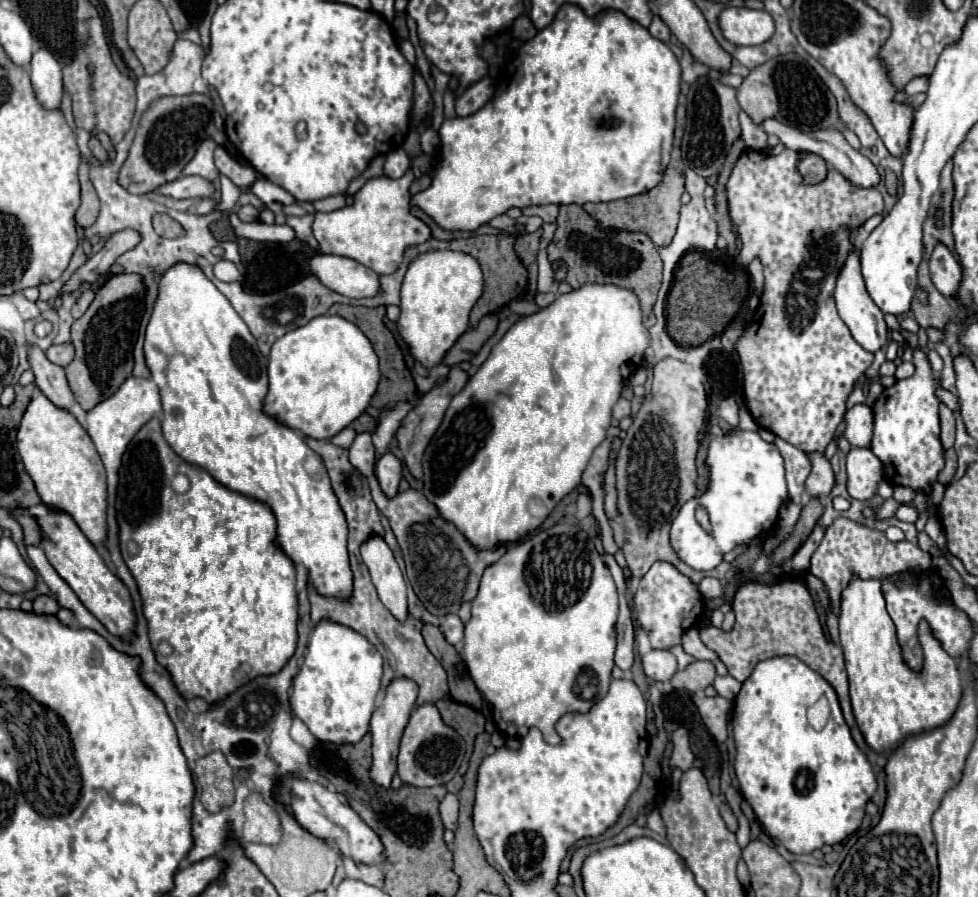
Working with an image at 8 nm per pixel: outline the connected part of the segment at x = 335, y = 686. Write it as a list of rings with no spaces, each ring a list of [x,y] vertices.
[[[323,619],[315,625],[301,671],[293,679],[293,695],[289,697],[291,713],[301,719],[319,741],[357,743],[369,731],[381,675],[383,659],[363,635]]]

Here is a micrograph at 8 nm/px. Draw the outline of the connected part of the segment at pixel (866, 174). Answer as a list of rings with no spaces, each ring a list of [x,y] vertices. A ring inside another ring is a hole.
[[[763,119],[761,121],[761,127],[767,135],[777,135],[779,141],[787,147],[787,149],[793,149],[793,151],[813,151],[817,155],[821,155],[831,167],[835,167],[839,173],[843,173],[851,183],[855,185],[861,185],[865,189],[869,187],[877,187],[881,183],[881,175],[877,173],[877,167],[865,157],[861,155],[859,151],[855,151],[839,131],[835,129],[827,129],[827,131],[815,131],[815,133],[805,133],[805,131],[799,131],[795,127],[789,127],[789,125],[783,125],[775,119]]]

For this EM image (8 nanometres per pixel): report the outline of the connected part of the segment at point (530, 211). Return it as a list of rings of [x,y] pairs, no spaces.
[[[537,205],[537,207],[525,207],[523,215],[537,215],[541,217],[545,223],[555,223],[559,213],[557,205]]]

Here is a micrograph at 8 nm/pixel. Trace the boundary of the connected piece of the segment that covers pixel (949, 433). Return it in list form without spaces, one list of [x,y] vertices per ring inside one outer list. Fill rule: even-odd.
[[[943,403],[939,405],[939,419],[941,419],[941,443],[945,449],[949,449],[955,443],[955,415]]]

